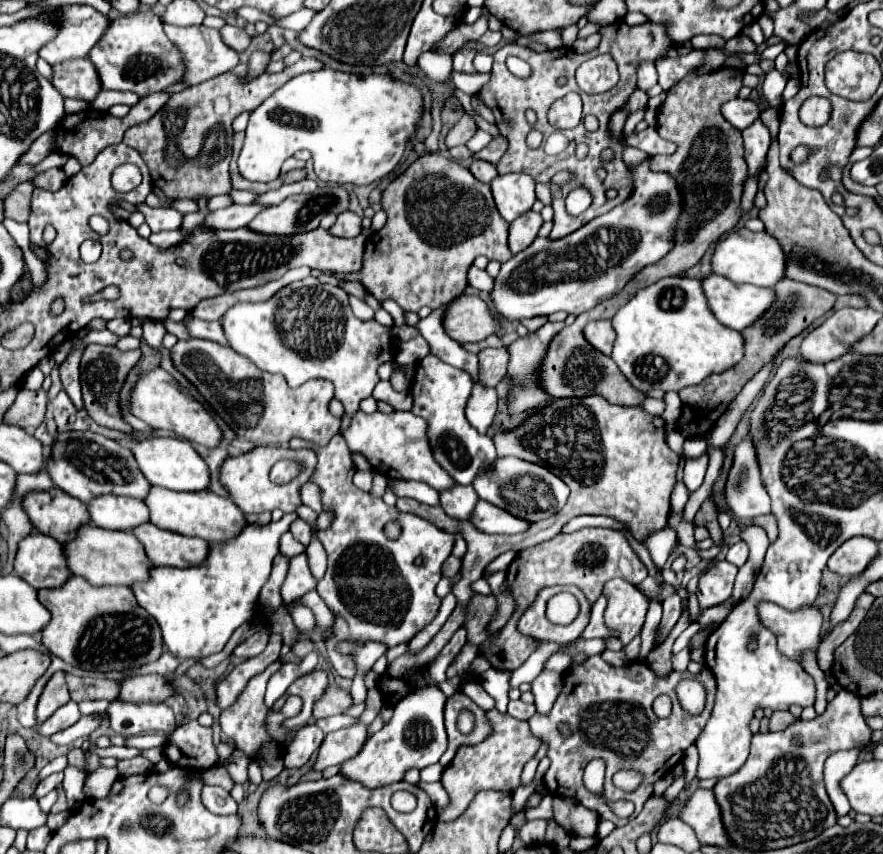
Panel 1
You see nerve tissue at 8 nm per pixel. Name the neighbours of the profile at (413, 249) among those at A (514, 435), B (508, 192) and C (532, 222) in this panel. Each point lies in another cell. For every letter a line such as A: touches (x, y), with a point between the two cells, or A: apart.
A: apart
B: touches (496, 206)
C: touches (507, 240)

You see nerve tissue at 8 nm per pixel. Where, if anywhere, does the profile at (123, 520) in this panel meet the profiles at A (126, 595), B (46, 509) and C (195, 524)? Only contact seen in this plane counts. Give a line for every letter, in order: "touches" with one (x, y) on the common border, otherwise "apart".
A: apart
B: touches (87, 512)
C: touches (147, 509)

